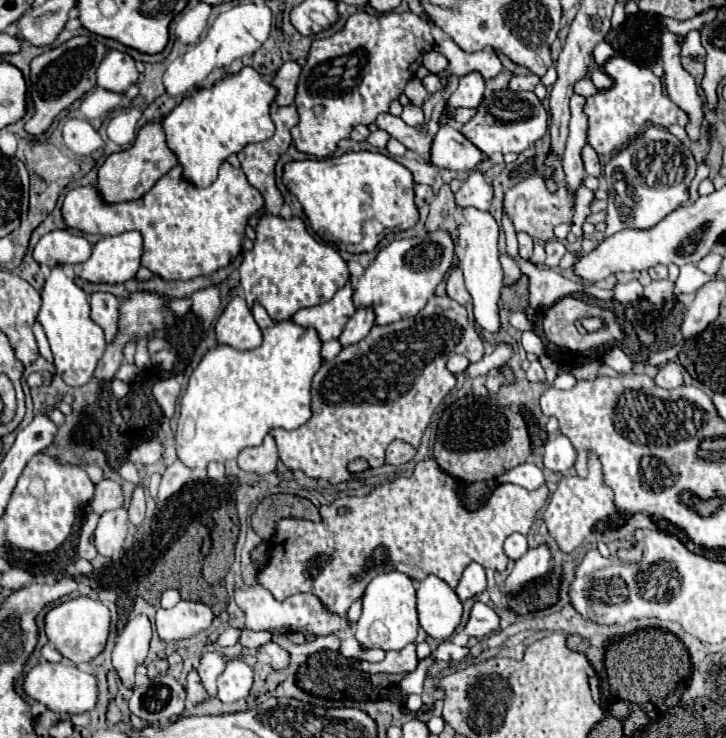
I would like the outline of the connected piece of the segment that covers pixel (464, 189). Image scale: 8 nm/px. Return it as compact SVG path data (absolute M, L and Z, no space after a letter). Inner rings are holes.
M472 171L470 177L462 183L460 191L454 193L454 201L458 207L476 207L480 211L488 211L492 199L492 187L486 183L480 171Z

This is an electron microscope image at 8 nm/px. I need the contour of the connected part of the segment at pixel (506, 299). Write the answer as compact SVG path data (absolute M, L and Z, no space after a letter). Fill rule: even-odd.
M522 275L516 285L504 287L500 305L506 311L522 311L528 307L528 277L526 275Z

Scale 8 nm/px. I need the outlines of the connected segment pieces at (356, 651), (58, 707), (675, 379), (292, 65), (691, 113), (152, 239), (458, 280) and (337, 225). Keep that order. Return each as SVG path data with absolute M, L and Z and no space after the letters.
M348 637L348 639L342 639L340 641L340 647L338 647L338 653L344 655L344 657L354 657L354 659L366 659L366 661L374 661L374 655L384 655L384 651L380 649L368 649L368 651L362 651L358 641L354 637Z
M40 659L40 663L28 671L26 681L24 681L24 689L30 697L34 697L36 701L44 703L48 709L56 711L56 713L84 713L84 711L92 711L96 705L96 679L84 671L80 671L76 665L64 665L64 663L50 663L46 659Z
M668 363L664 365L658 375L654 377L656 385L664 387L664 389L674 389L674 387L680 387L682 385L682 373L680 373L680 367L676 363Z
M286 61L272 85L278 89L278 97L276 97L276 105L292 105L294 103L294 95L296 95L296 85L298 85L298 75L300 75L302 67L296 61Z
M664 31L662 33L662 63L664 63L664 87L672 103L676 103L686 115L686 133L692 141L700 139L700 127L704 121L704 99L698 93L698 85L694 77L684 71L680 65L680 45L676 43L676 35Z
M226 161L218 179L210 187L194 187L182 175L182 165L172 167L142 197L122 203L106 203L94 185L68 191L62 215L70 229L100 235L118 235L138 229L144 237L142 265L162 279L192 279L210 275L230 265L242 249L248 219L262 207L264 199L254 189L242 169L232 169Z
M460 267L450 271L450 277L448 277L448 297L458 301L460 305L466 305L470 301L470 293L464 287L464 277L462 277Z
M350 151L328 159L290 161L284 165L282 183L304 207L314 233L350 253L372 251L386 231L404 231L418 221L412 173L382 153Z

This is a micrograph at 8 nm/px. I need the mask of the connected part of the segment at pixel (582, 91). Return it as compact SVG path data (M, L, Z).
M588 77L582 79L582 81L578 81L578 83L574 83L574 91L576 91L578 95L584 95L584 97L592 97L592 95L598 93L598 89L594 87L594 83L592 83Z

